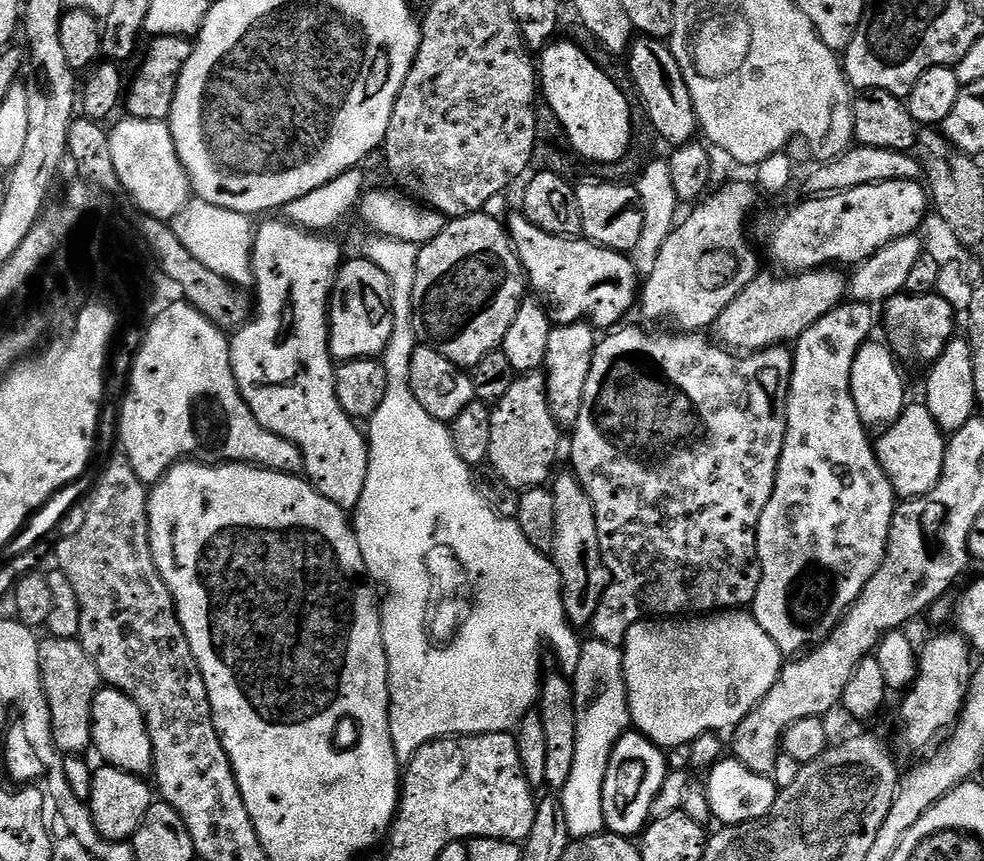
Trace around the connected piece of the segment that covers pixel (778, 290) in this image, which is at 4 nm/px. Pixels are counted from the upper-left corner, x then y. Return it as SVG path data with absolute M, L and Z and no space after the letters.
M839 267L784 274L781 280L775 276L775 271L772 272L761 271L716 320L715 339L733 353L751 354L763 348L791 345L806 330L810 330L818 318L845 303L849 277L843 276Z

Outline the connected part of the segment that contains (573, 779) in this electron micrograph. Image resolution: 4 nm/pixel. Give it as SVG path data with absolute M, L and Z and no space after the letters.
M595 638L581 643L578 670L572 680L574 706L578 722L578 750L574 750L574 770L559 793L560 805L566 810L566 826L569 837L596 836L604 827L602 790L606 782L606 770L614 748L629 731L632 713L628 711L628 687L624 681L624 653Z

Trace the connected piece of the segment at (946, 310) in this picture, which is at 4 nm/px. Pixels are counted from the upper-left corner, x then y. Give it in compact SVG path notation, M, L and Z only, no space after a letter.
M901 294L889 298L883 308L882 328L884 324L884 332L888 335L886 343L897 361L903 362L905 365L908 363L931 366L940 357L942 350L946 350L946 346L957 335L958 314L952 309L950 302L946 302L941 296Z

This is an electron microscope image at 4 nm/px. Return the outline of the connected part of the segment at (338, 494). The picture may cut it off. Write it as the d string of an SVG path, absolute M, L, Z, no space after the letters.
M268 218L264 225L257 227L254 232L254 239L252 241L252 278L254 281L254 289L256 288L256 292L254 291L254 315L251 319L248 320L247 323L240 325L239 328L235 329L231 333L230 343L228 349L230 350L230 362L232 363L232 369L234 370L234 378L236 379L236 385L238 386L238 390L242 394L242 398L246 402L246 406L250 406L250 410L254 414L254 418L258 418L258 422L262 426L266 426L266 430L270 430L274 434L278 434L282 438L286 438L290 442L294 442L294 446L298 446L298 450L302 450L302 458L304 459L304 476L306 477L309 484L312 487L316 488L321 492L330 502L334 502L338 505L339 508L345 510L355 510L358 506L358 502L362 498L362 490L366 486L366 474L368 473L368 441L366 439L365 433L363 431L360 432L358 429L357 421L351 420L350 417L346 414L346 410L342 410L342 406L338 402L338 394L334 390L334 378L336 377L336 368L334 367L334 361L332 358L332 348L328 345L328 317L330 315L330 297L332 294L332 284L336 281L336 274L340 270L340 265L342 263L342 257L340 257L340 244L336 240L331 240L331 235L328 234L317 234L307 228L301 228L291 222L285 222L283 219L280 220L272 220L276 218Z

